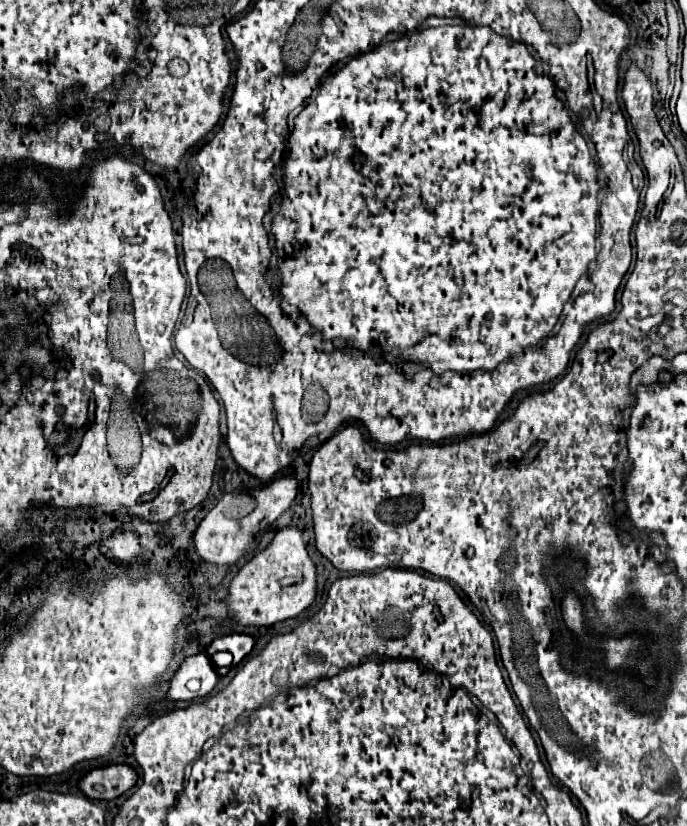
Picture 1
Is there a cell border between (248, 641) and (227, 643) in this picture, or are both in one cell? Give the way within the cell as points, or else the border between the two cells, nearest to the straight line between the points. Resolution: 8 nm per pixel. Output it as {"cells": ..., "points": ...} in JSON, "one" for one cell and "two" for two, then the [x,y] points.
{"cells":"one","points":[[235,641]]}

